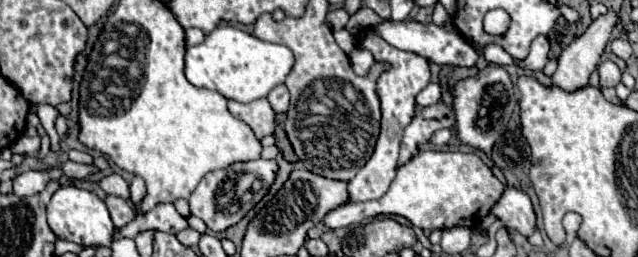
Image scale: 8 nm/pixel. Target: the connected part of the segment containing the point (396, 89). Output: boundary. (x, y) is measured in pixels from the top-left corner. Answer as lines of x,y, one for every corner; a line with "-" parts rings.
372,27
370,29
362,29
358,35
362,35
358,39
358,45
362,49
368,49
374,55
376,61
388,63
390,69
382,71
378,81
376,81
376,93
380,97
380,109
382,109
380,137
376,141
376,149
372,153
372,157
368,159
368,163
356,173
356,177
352,181
348,181
348,195
350,195
348,203
366,201
368,195
372,195
372,199
378,199
378,197
382,197
386,193
386,189
390,187
390,181
394,179
394,173
396,173
398,151
400,151
400,141
402,141
404,127
414,117
414,107
416,107
414,99
430,83
430,67
428,67
428,61
424,57
388,45

